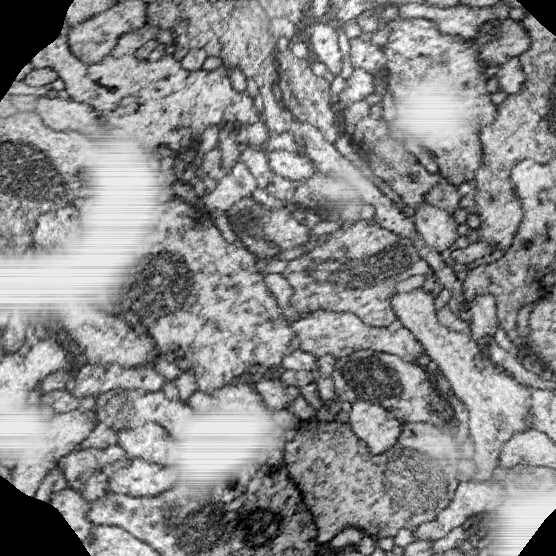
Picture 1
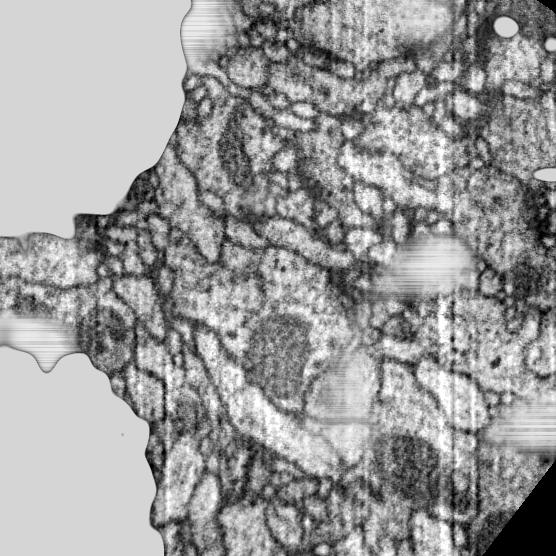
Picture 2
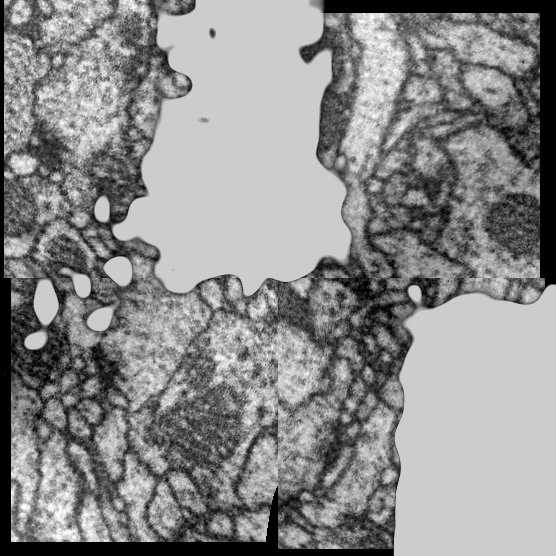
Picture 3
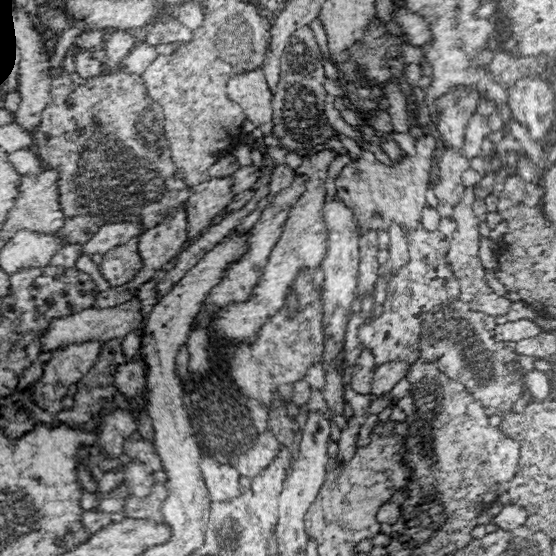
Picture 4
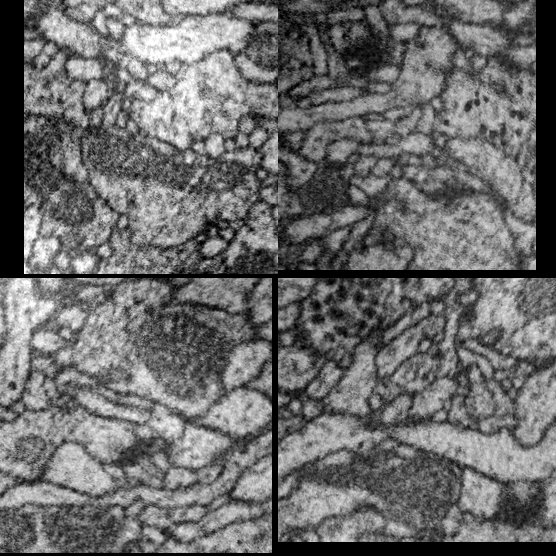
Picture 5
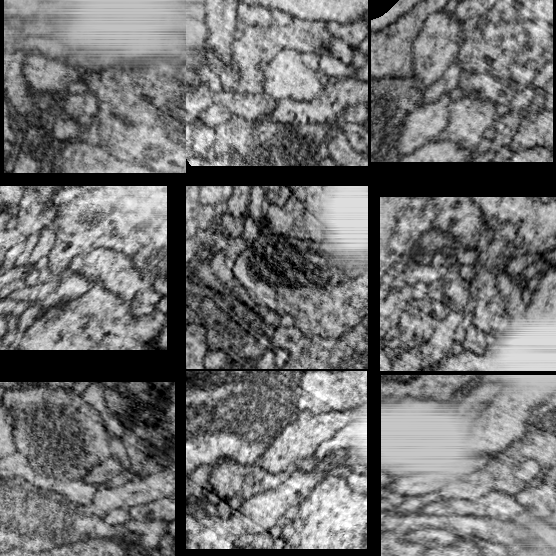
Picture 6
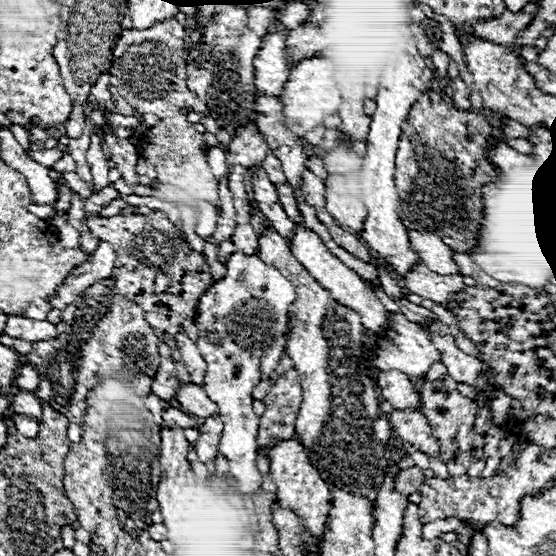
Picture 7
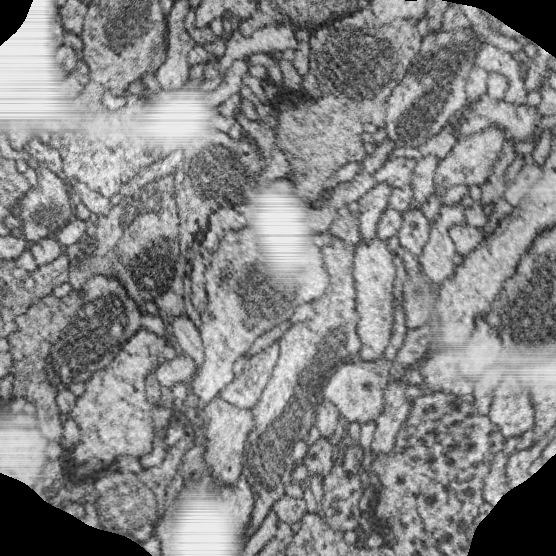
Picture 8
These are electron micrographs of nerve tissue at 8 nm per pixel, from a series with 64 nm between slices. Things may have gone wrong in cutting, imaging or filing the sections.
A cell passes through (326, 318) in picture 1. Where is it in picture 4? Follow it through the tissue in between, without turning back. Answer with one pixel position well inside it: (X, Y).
(301, 246)

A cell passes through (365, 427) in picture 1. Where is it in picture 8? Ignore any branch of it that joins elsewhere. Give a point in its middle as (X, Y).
(469, 161)

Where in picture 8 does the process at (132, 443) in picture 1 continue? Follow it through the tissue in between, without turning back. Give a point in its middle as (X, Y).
(443, 377)

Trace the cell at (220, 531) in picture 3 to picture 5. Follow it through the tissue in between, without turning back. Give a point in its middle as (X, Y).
(286, 318)

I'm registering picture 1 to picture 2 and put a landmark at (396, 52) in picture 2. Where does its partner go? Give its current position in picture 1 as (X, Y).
(392, 83)

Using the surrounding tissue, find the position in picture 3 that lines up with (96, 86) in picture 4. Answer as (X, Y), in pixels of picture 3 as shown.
(247, 328)

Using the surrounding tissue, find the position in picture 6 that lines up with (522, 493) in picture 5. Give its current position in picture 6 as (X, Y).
(357, 375)

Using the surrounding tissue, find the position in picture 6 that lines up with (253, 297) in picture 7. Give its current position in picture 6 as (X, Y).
(549, 494)

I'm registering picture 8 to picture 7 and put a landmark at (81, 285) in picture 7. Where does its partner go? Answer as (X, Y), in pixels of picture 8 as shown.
(146, 179)

